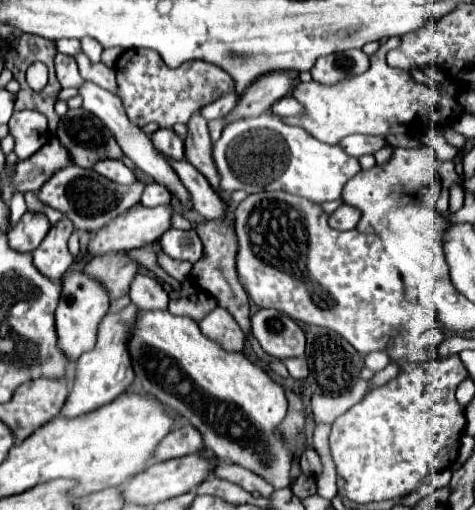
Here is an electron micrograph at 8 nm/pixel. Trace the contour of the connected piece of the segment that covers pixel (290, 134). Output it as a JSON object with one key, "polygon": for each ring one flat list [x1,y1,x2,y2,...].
{"polygon":[[271,109,259,117,231,121,213,147,213,159,221,173,221,189,227,193,243,189,247,193,287,191,313,203,335,201,349,179,359,171,359,159,347,155,339,145,325,145,309,137,301,127,285,125]]}

